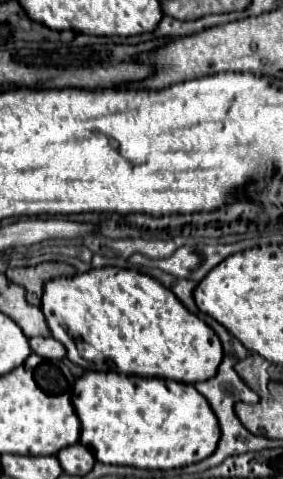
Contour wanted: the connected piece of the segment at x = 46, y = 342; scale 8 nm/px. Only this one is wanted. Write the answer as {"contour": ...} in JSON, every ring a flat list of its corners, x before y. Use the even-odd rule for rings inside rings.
{"contour":[[32,337,30,347,32,347,32,353,42,355,46,359,62,359,66,355,64,345,54,337]]}

